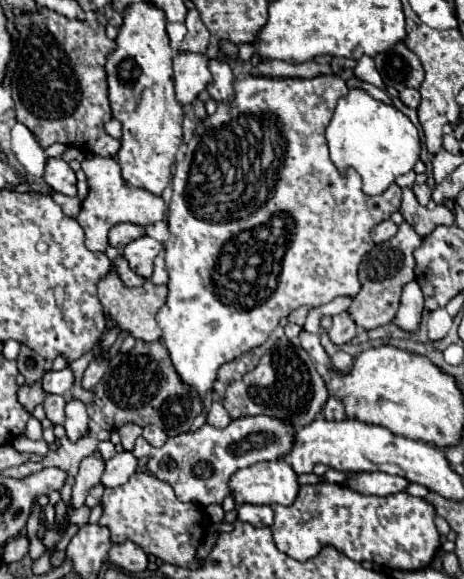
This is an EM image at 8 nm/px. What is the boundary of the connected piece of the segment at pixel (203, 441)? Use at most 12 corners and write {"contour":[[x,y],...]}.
{"contour":[[268,415],[132,450],[178,499],[222,505],[226,479],[290,451],[294,429]]}

